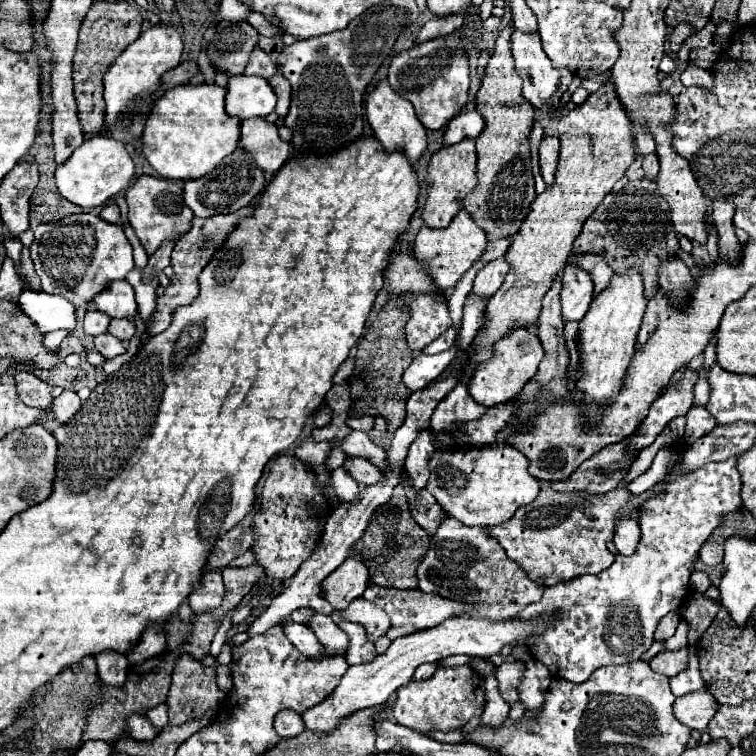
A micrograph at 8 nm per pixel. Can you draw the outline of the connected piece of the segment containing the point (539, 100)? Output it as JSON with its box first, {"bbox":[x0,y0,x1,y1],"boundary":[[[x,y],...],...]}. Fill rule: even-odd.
{"bbox":[511,31,573,113],"boundary":[[[515,31],[511,37],[511,47],[513,47],[513,57],[515,57],[515,69],[523,79],[523,97],[535,105],[543,113],[550,113],[556,109],[561,101],[561,95],[567,91],[569,83],[573,81],[573,73],[565,67],[553,67],[551,59],[545,55],[541,47],[539,35],[527,35],[521,31]]]}

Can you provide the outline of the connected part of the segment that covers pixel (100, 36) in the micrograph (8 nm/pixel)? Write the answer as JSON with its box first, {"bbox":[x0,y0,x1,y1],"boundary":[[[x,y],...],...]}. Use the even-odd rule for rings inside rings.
{"bbox":[73,3,141,135],"boundary":[[[95,3],[79,29],[77,53],[73,59],[73,81],[75,99],[79,109],[79,121],[87,135],[97,135],[103,129],[105,101],[103,101],[103,75],[117,59],[119,51],[131,45],[141,33],[141,15],[127,3]]]}

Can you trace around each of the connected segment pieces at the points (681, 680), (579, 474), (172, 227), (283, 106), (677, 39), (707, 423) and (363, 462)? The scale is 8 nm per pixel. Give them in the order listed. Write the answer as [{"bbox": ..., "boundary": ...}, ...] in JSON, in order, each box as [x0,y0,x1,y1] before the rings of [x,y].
[{"bbox":[669,650,705,697],"boundary":[[[695,650],[689,653],[687,669],[683,669],[679,675],[669,680],[670,689],[675,697],[681,697],[681,695],[687,695],[691,691],[705,687],[705,681],[701,679],[701,671],[699,671],[699,656]]]},{"bbox":[551,435,635,493],"boundary":[[[635,435],[625,437],[621,443],[613,443],[591,459],[583,461],[579,469],[565,481],[555,481],[551,487],[555,491],[587,491],[587,493],[607,493],[619,487],[631,467],[631,457],[627,453],[629,441]]]},{"bbox":[125,175,193,255],"boundary":[[[141,175],[125,193],[127,205],[129,205],[129,225],[133,227],[135,235],[139,237],[143,249],[147,255],[153,255],[163,241],[167,239],[179,239],[191,229],[193,221],[193,211],[183,203],[181,197],[183,189],[181,183],[167,181],[167,179],[155,179],[151,175]]]},{"bbox":[269,73,291,117],"boundary":[[[277,73],[269,79],[269,85],[273,87],[273,91],[277,93],[277,107],[275,107],[275,113],[279,117],[285,117],[289,113],[289,105],[291,105],[291,85],[289,81]]]},{"bbox":[669,23,693,53],"boundary":[[[681,23],[681,25],[677,25],[677,27],[673,29],[671,37],[669,37],[669,49],[671,49],[673,53],[677,53],[679,47],[681,47],[681,43],[683,43],[689,35],[693,35],[693,29],[691,29],[689,23]]]},{"bbox":[685,407,717,443],"boundary":[[[691,407],[687,413],[687,427],[685,427],[685,439],[687,443],[695,443],[703,435],[707,435],[717,421],[705,407]]]},{"bbox":[345,457,381,485],"boundary":[[[349,457],[345,461],[345,469],[353,475],[353,479],[357,483],[363,485],[373,485],[373,483],[381,483],[381,471],[377,467],[373,467],[373,463],[369,463],[367,459],[361,457]]]}]

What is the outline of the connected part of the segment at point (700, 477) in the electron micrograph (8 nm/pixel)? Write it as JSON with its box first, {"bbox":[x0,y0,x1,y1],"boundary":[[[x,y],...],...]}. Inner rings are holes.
{"bbox":[519,457,741,681],"boundary":[[[737,457],[721,463],[709,463],[693,473],[669,483],[669,487],[639,509],[641,541],[631,557],[617,555],[613,565],[597,575],[581,575],[569,583],[545,587],[543,599],[525,607],[519,617],[529,619],[549,609],[549,599],[565,599],[565,615],[549,629],[525,641],[553,677],[585,681],[597,667],[633,663],[655,641],[655,629],[669,609],[679,609],[689,589],[689,575],[705,539],[723,523],[725,513],[741,507],[741,479]],[[619,653],[629,653],[619,655]]]}

